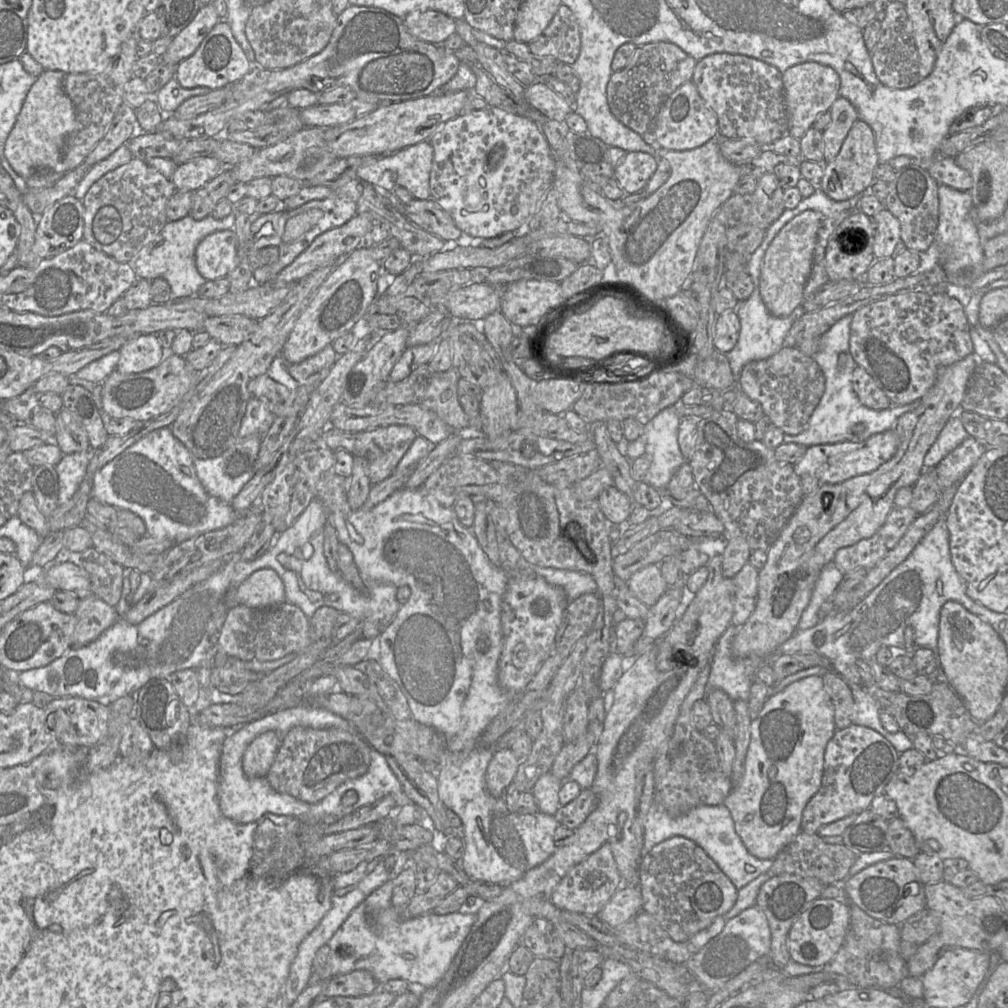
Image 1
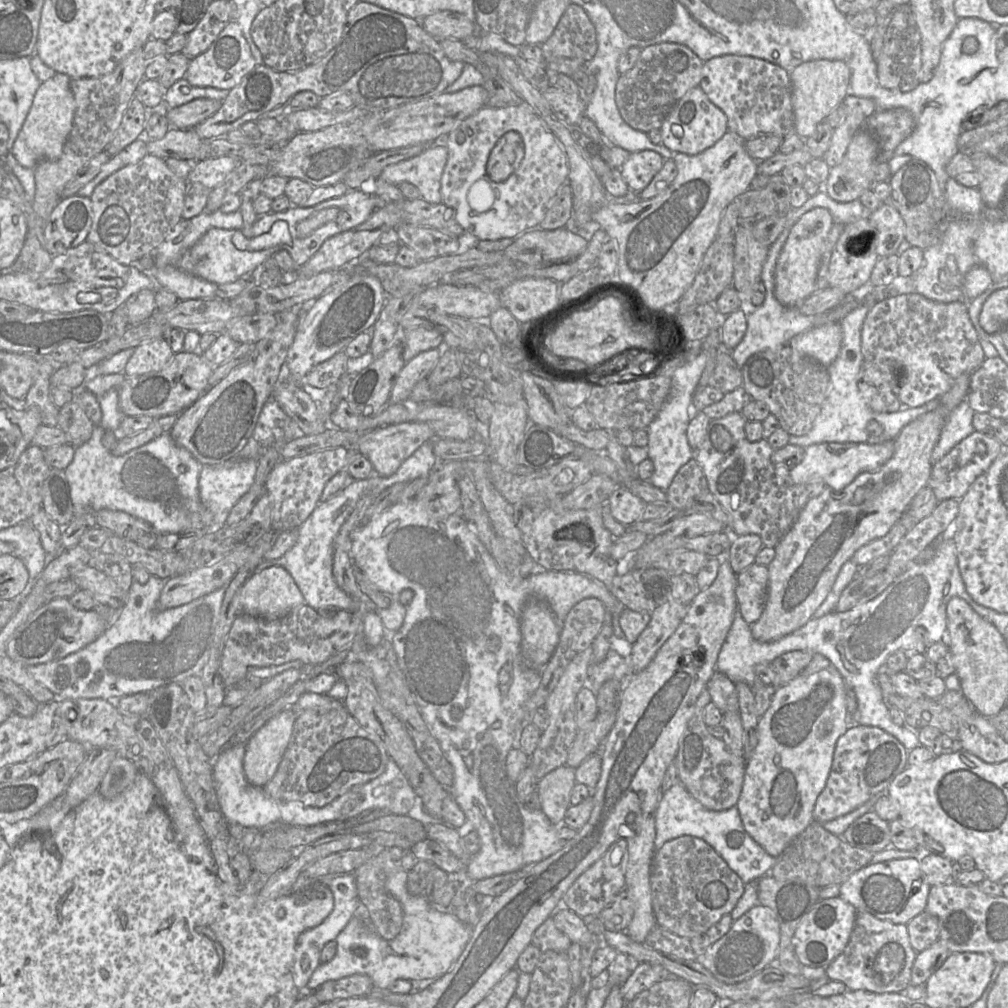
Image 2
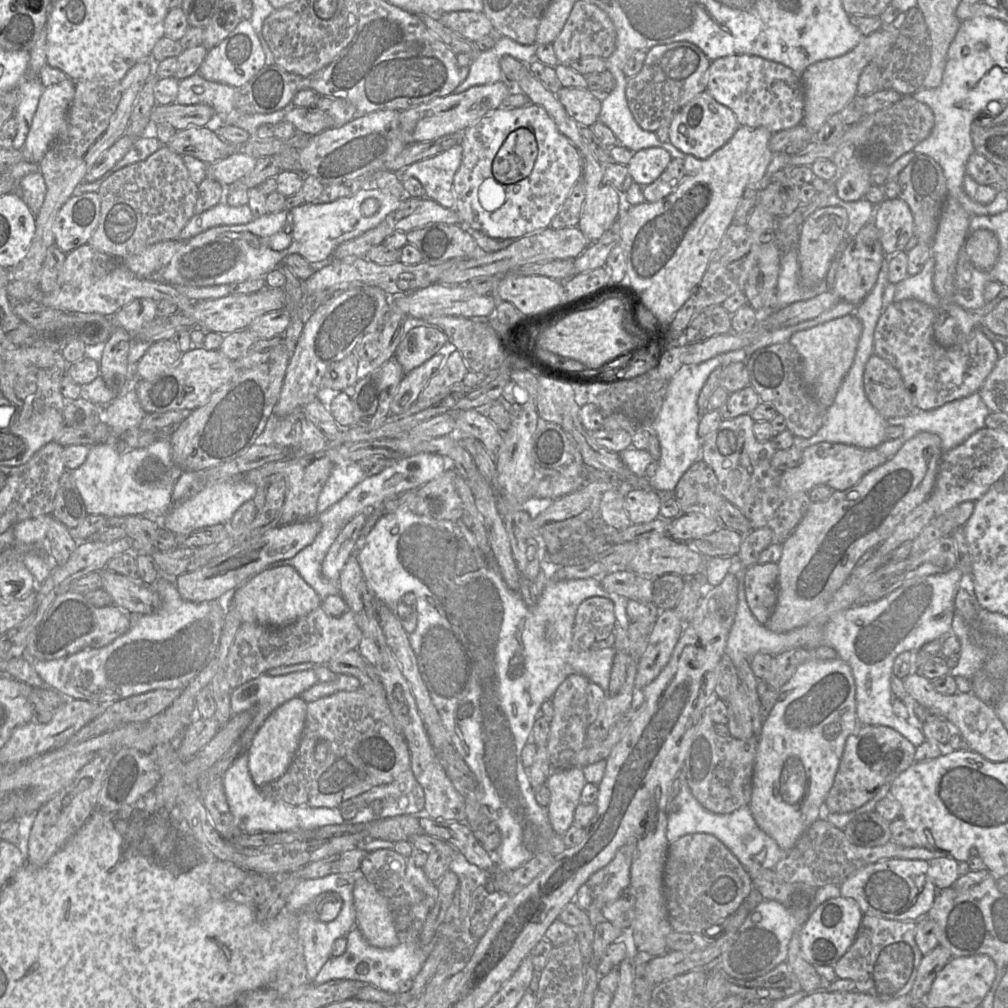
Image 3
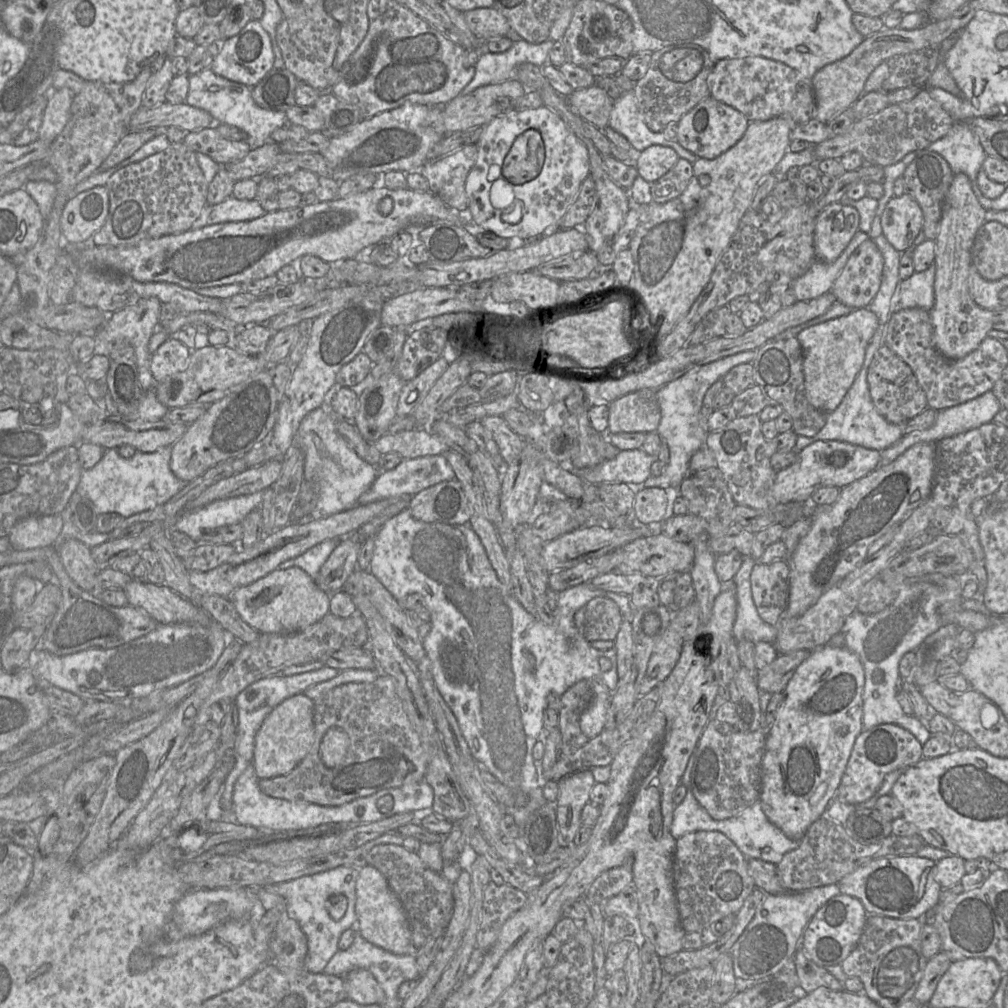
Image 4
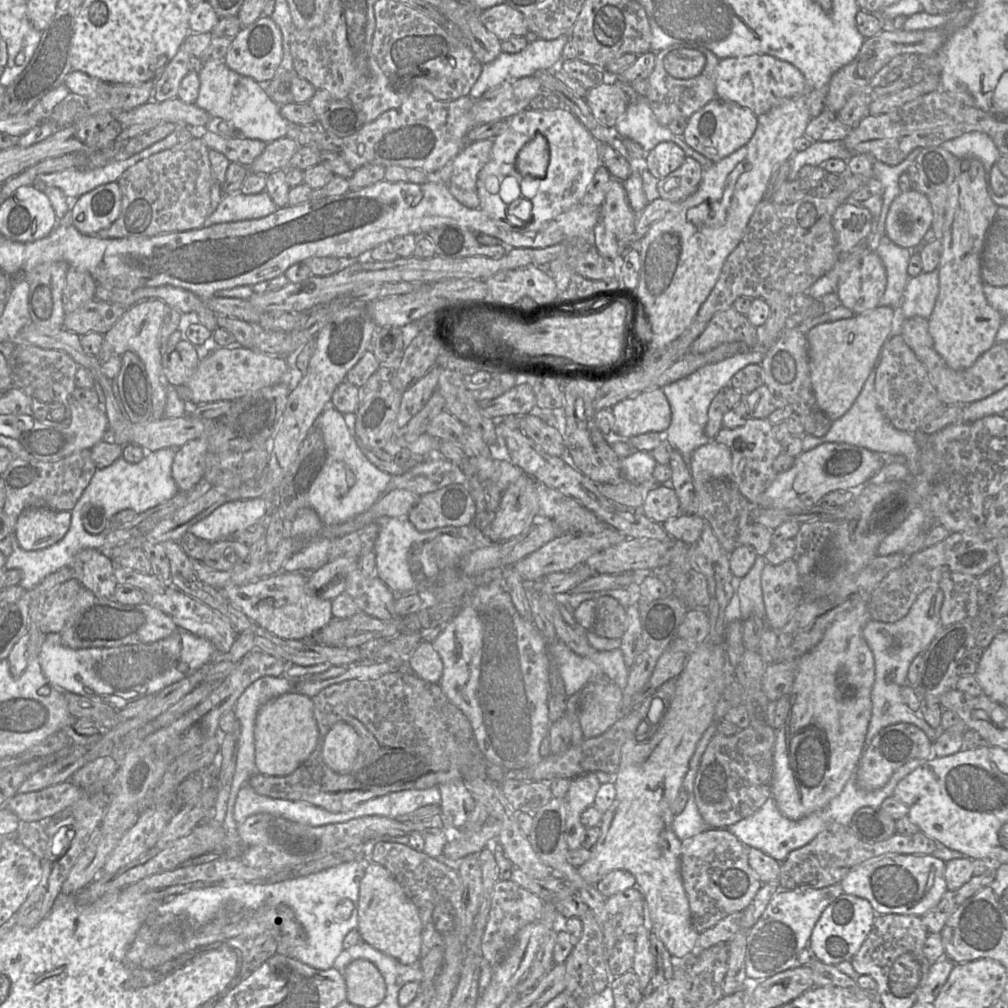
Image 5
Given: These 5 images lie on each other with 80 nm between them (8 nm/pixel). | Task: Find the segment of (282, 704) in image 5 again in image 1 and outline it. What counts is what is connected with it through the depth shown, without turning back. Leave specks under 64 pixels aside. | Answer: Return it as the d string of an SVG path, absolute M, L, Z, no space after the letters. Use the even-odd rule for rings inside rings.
M275 731L258 735L242 756L243 771L247 777L266 777L281 746L282 737Z

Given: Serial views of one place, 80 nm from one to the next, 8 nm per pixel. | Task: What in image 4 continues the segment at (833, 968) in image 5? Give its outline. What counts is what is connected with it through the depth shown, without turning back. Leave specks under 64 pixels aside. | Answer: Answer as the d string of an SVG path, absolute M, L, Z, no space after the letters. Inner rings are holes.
M803 934L799 941L799 948L793 957L802 991L811 993L820 987L835 991L844 990L842 982L830 974L825 967L817 965L806 955L802 949L802 942Z

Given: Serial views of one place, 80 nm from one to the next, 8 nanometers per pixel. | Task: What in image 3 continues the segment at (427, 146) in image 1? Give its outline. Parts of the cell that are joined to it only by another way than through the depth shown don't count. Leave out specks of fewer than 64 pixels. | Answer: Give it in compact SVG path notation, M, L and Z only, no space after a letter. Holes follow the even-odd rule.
M461 145L454 146L431 158L414 162L395 172L400 179L416 178L424 188L425 197L447 209L454 209L454 175L462 161Z

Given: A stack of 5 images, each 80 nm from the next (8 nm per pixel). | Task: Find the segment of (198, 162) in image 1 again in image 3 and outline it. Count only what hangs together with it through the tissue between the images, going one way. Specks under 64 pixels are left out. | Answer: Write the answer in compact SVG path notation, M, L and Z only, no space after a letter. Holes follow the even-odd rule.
M235 152L215 163L208 164L207 178L214 179L222 186L228 187L252 171L256 162L257 158Z

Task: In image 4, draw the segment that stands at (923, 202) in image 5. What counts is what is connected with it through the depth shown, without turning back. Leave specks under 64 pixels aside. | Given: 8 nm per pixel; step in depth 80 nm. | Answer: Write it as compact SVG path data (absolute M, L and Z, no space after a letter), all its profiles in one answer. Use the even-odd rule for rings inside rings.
M908 194L892 198L881 215L882 235L899 253L905 252L922 233L923 213Z

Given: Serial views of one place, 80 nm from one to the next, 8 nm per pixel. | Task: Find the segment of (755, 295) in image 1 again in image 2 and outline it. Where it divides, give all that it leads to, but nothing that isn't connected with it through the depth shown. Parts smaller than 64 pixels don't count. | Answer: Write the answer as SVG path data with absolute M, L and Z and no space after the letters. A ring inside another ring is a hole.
M785 228L777 240L770 245L766 261L763 264L761 282L765 287L764 302L755 310L747 313L747 330L741 342L730 351L731 357L739 367L743 367L746 361L754 354L767 350L777 349L789 343L797 334L813 327L826 324L822 317L827 312L806 316L797 307L785 307L774 296L774 273L779 255L788 239L791 228Z

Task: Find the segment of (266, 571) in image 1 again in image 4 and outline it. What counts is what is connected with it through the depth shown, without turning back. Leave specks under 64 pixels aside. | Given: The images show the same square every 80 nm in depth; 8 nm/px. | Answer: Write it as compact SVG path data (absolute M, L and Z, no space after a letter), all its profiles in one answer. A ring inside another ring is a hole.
M302 569L275 570L240 587L229 597L241 618L261 633L288 633L306 628L329 613L330 595L322 591Z

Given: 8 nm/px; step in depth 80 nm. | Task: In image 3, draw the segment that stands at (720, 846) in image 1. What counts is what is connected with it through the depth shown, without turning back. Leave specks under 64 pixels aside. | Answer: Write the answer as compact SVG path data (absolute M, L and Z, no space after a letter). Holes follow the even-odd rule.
M686 768L680 769L677 779L680 782L678 795L671 799L667 809L666 838L669 844L680 837L692 833L707 833L719 839L740 861L746 871L755 878L763 869L775 869L777 863L788 852L782 850L776 841L761 830L755 822L748 805L728 814L715 814L706 810L692 795L686 778Z

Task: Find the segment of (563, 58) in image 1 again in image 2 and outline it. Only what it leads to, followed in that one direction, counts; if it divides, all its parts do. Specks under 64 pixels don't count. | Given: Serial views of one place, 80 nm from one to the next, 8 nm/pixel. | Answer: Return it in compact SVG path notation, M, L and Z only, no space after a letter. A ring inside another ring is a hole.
M570 3L552 35L541 46L545 58L576 58L588 62L598 48L595 26L581 6Z

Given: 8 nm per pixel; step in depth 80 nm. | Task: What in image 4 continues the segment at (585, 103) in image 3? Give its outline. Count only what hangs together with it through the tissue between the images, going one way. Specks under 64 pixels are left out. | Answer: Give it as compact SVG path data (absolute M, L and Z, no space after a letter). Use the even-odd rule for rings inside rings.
M593 85L578 88L568 96L567 102L571 109L582 119L603 129L609 125L610 113L615 100L602 88Z

